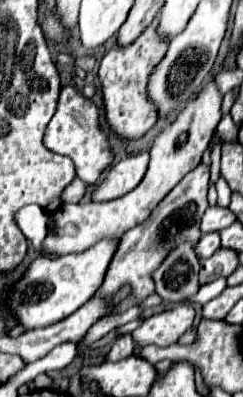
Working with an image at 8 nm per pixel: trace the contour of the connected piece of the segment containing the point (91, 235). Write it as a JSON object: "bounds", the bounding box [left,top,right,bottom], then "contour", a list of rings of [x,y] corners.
{"bounds":[44,78,222,254],"contour":[[[212,78],[200,94],[196,94],[180,112],[178,116],[160,130],[152,148],[150,148],[150,166],[144,180],[126,196],[110,200],[110,202],[90,202],[90,204],[64,204],[60,212],[54,216],[56,220],[56,234],[48,234],[44,240],[44,248],[52,254],[76,254],[80,250],[90,248],[98,240],[106,236],[122,236],[126,230],[134,228],[142,222],[158,202],[202,160],[204,150],[208,148],[212,134],[222,118],[222,94]]]}

